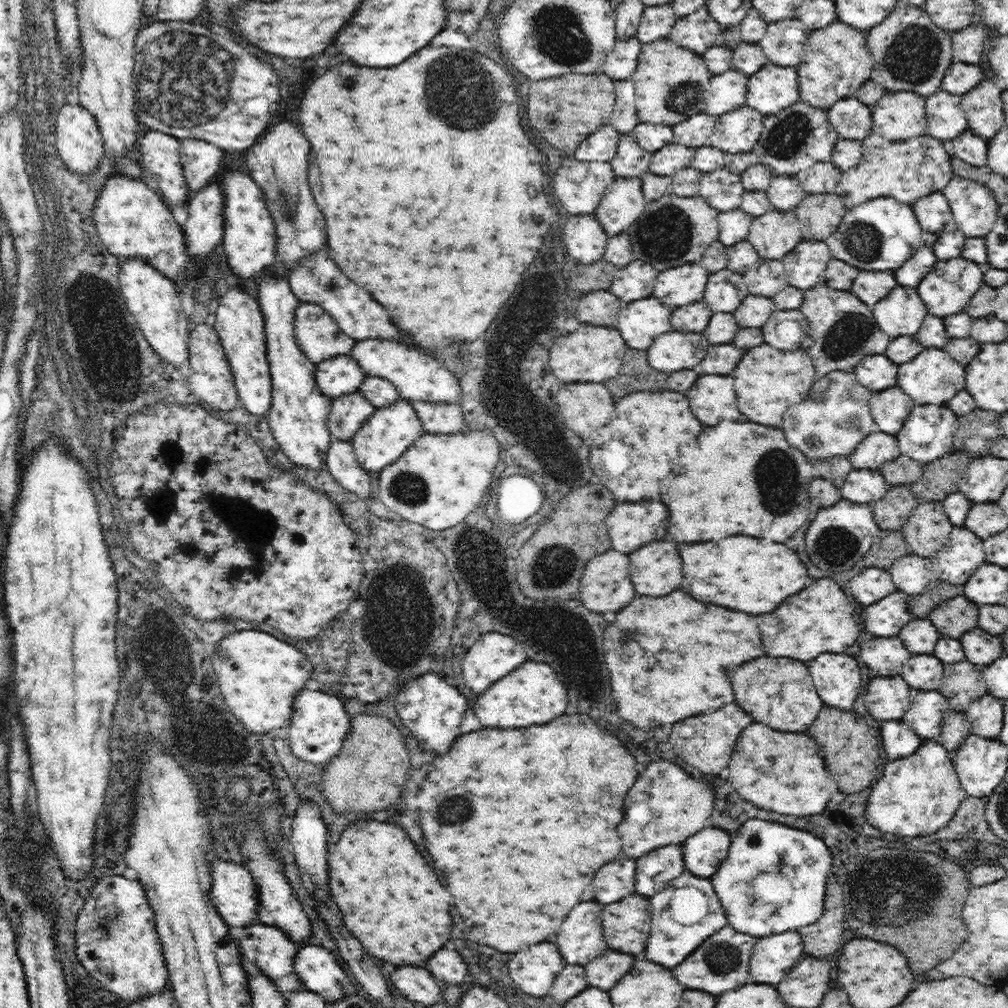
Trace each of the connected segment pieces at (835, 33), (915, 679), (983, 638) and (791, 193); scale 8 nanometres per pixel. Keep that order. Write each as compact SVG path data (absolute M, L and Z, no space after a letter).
M834 22L826 28L811 31L807 38L804 61L797 67L800 101L829 109L842 99L854 97L858 88L871 79L874 57L866 48L864 32Z
M933 654L911 655L902 666L901 674L912 690L940 689L943 682L943 662Z
M973 628L959 639L964 648L965 658L972 664L987 666L1004 654L1002 638L992 636L981 628Z
M792 175L773 176L765 191L770 204L780 211L795 210L806 195L803 183Z

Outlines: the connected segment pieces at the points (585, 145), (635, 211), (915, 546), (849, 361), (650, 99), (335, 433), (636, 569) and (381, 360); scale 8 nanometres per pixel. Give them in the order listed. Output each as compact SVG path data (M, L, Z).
M612 125L601 126L578 145L574 157L588 162L609 162L617 153L619 136Z
M615 177L604 191L595 211L602 228L610 237L627 232L645 210L641 177Z
M920 501L901 531L910 552L930 561L949 542L952 529L942 502Z
M826 282L803 291L804 302L799 308L809 322L808 334L801 346L810 354L815 366L815 379L832 371L853 371L862 358L869 354L882 354L891 337L882 332L873 309L862 302L852 291L830 288Z
M669 38L642 44L636 72L630 80L634 83L635 104L639 122L662 123L673 127L696 113L686 104L696 104L696 94L704 94L704 82L710 83L710 76L703 55L693 50L676 46Z
M360 390L333 398L327 420L331 436L350 441L375 410L375 406Z
M650 542L630 554L636 594L664 596L682 584L682 558L674 542Z
M393 340L355 341L350 354L358 361L364 374L385 378L397 388L402 399L421 400L422 402L447 402L454 404L461 396L460 383L448 368L437 358L426 354L420 348L410 348Z

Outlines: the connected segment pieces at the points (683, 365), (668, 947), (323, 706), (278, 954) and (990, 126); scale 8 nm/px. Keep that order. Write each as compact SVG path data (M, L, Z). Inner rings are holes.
M672 330L655 338L647 350L647 359L650 366L668 374L680 369L698 369L708 346L708 340L700 334L680 334ZM696 340L700 348L694 348Z
M688 869L672 880L662 892L652 895L652 934L648 938L644 958L658 962L666 968L674 968L688 954L692 954L706 938L718 932L728 924L724 908L722 908L711 880L697 877Z
M301 688L294 696L291 721L287 726L287 739L290 741L292 754L300 760L325 765L339 754L343 740L348 736L350 721L340 698L322 691Z
M256 921L254 924L243 928L237 941L241 964L249 975L260 973L260 975L272 979L274 985L276 985L276 989L282 991L285 995L302 989L302 984L299 976L295 973L293 965L299 944L292 941L290 935L284 933L284 931L276 926Z
M986 74L986 80L982 80L961 98L961 106L970 131L986 140L996 136L1005 125L1002 91L996 87L994 80L988 78L990 76Z

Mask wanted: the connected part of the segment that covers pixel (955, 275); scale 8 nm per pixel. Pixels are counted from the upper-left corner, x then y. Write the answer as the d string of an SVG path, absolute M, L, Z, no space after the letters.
M961 256L950 258L950 260L937 260L934 268L924 275L918 286L918 292L928 312L941 319L962 312L966 304L970 302L970 298L985 283L982 270L985 270L983 266Z

